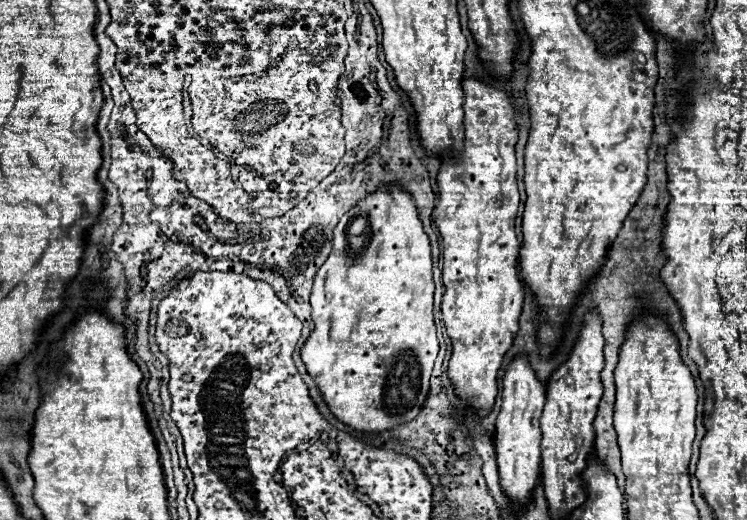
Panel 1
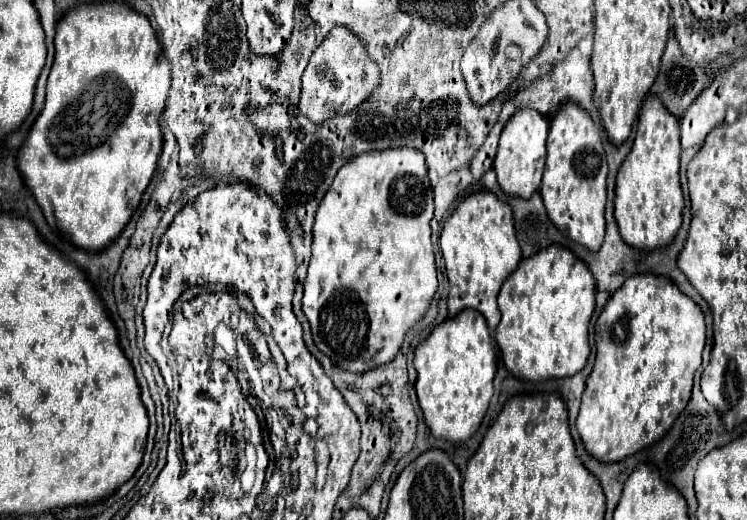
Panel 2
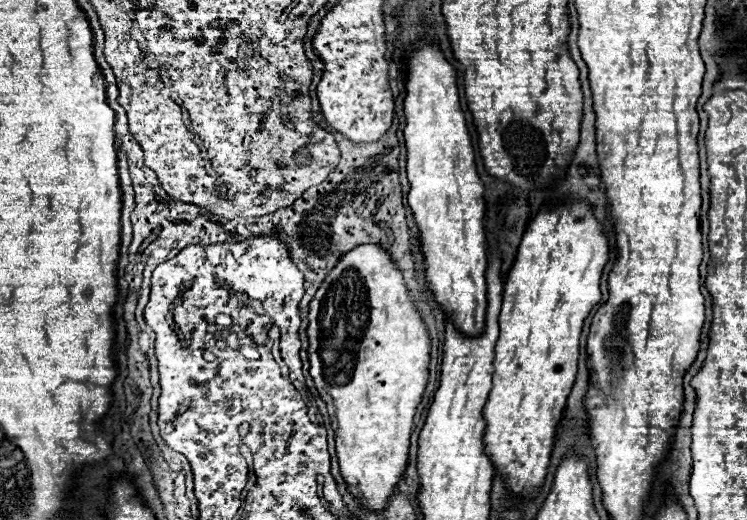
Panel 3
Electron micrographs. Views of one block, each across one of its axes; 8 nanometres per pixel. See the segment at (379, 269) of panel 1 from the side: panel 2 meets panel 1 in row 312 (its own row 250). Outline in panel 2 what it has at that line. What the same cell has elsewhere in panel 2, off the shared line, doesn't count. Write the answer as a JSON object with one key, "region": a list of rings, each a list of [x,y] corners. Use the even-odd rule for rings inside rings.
{"region":[[[388,148],[388,150],[378,150],[378,152],[366,152],[356,158],[352,158],[348,164],[344,164],[334,182],[332,188],[326,192],[322,198],[322,204],[318,206],[316,212],[316,222],[314,222],[314,242],[312,242],[312,260],[308,266],[308,276],[304,280],[304,296],[302,296],[302,310],[310,322],[312,328],[312,338],[314,344],[318,346],[320,352],[324,352],[332,364],[338,368],[350,370],[350,372],[366,372],[376,366],[384,366],[392,362],[402,346],[402,340],[406,332],[422,320],[422,316],[428,312],[430,302],[438,290],[438,278],[436,278],[436,264],[434,264],[434,250],[430,242],[430,220],[434,214],[434,200],[432,200],[432,186],[428,180],[428,168],[424,162],[422,152],[416,148]]]}

